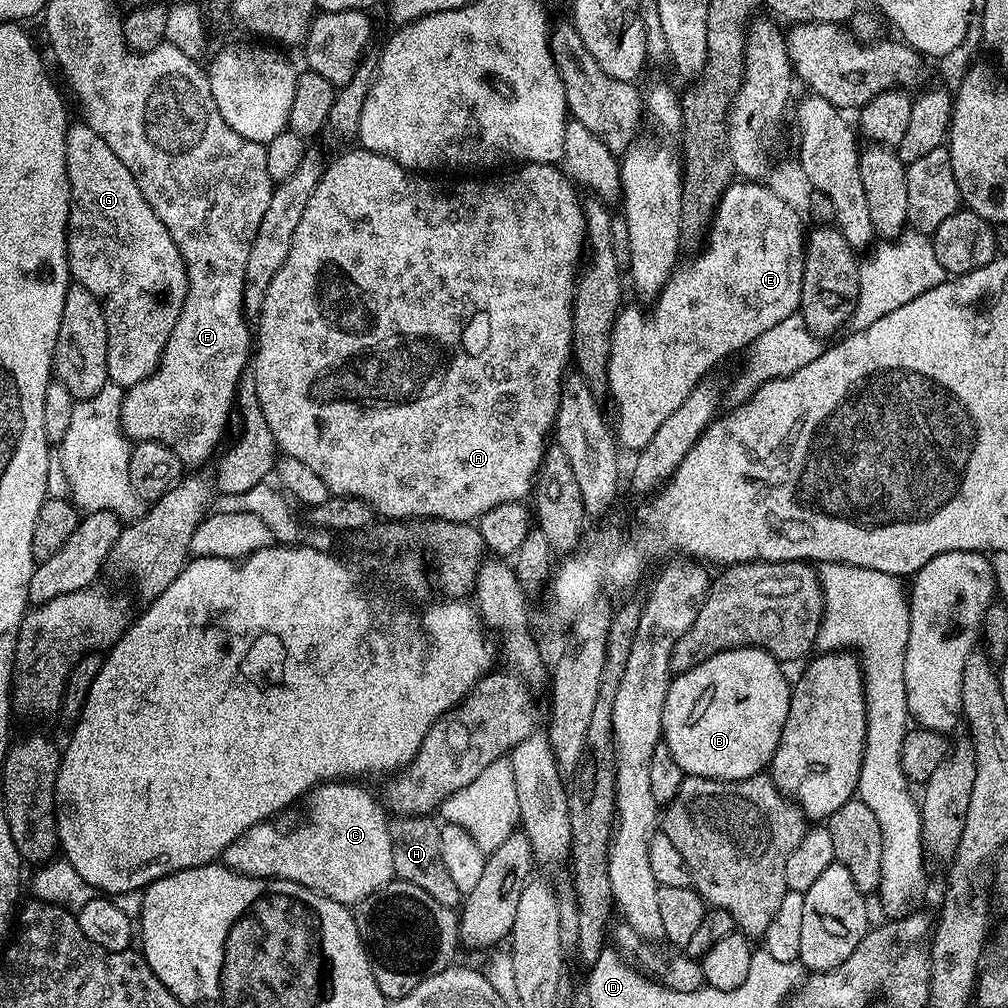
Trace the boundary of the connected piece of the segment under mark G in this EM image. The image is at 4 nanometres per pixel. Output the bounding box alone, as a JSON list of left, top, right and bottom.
[66,122,188,390]

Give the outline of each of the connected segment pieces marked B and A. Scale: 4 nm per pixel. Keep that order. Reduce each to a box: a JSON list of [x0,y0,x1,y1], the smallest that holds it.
[[662,648,792,780],[250,146,586,522]]

